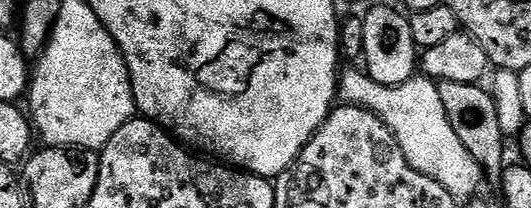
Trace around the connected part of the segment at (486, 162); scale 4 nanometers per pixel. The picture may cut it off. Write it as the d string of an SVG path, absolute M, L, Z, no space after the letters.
M443 82L438 85L438 94L457 138L465 146L465 150L472 154L473 160L482 166L486 183L500 185L507 160L505 158L507 135L501 128L494 95L488 89L483 90L483 86L479 84Z

